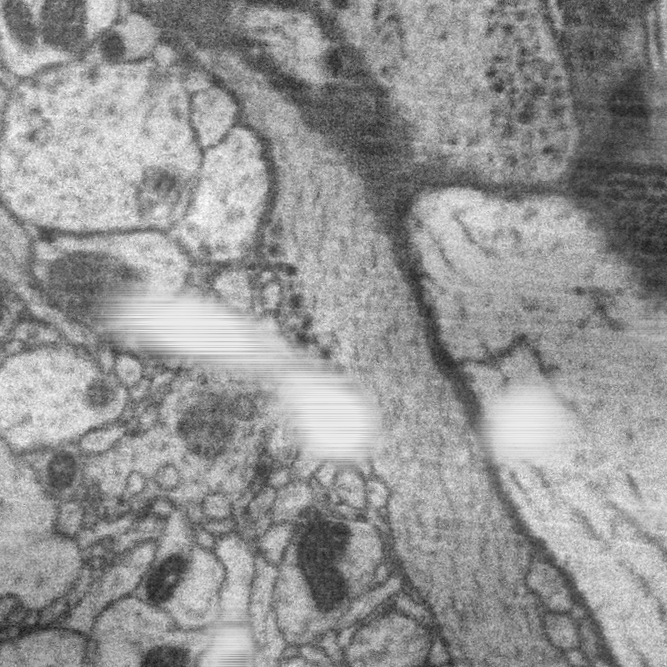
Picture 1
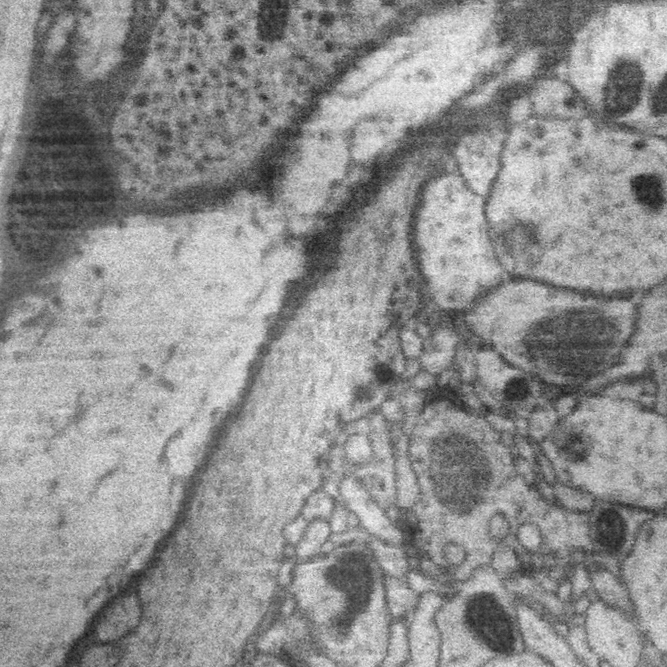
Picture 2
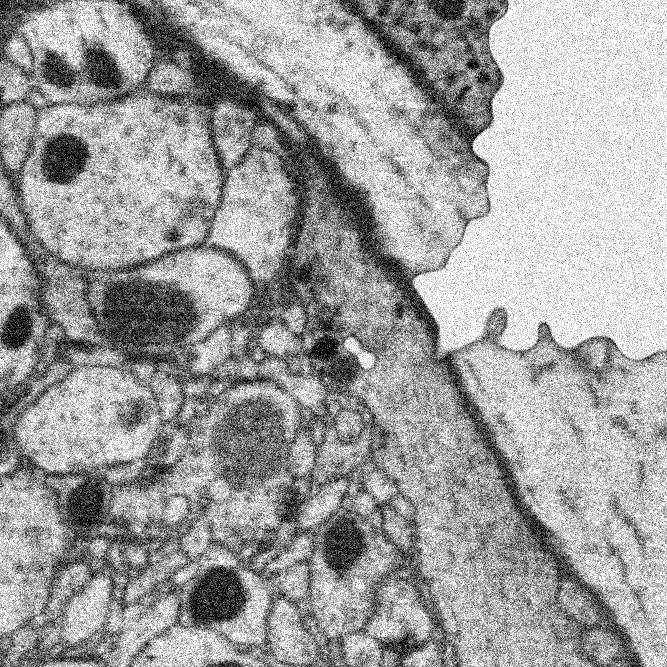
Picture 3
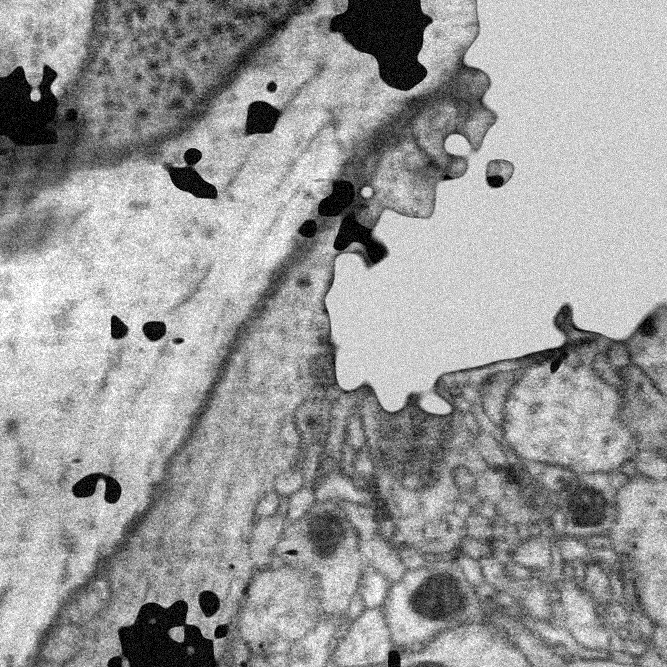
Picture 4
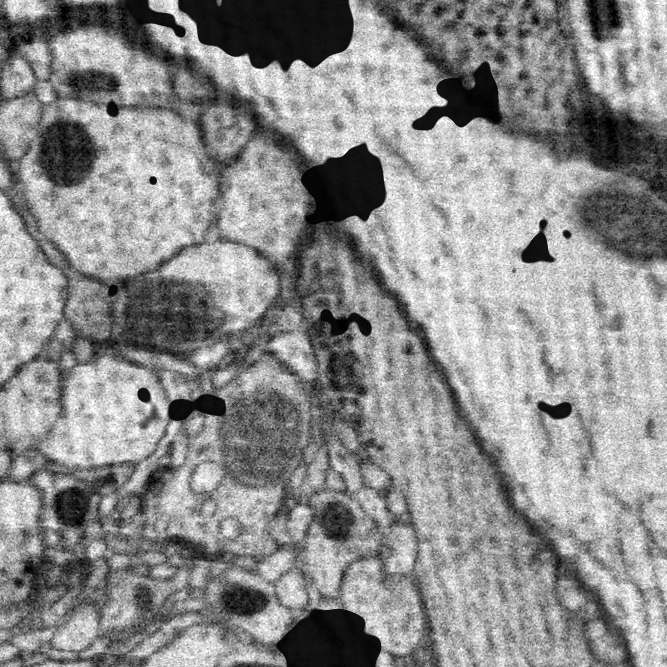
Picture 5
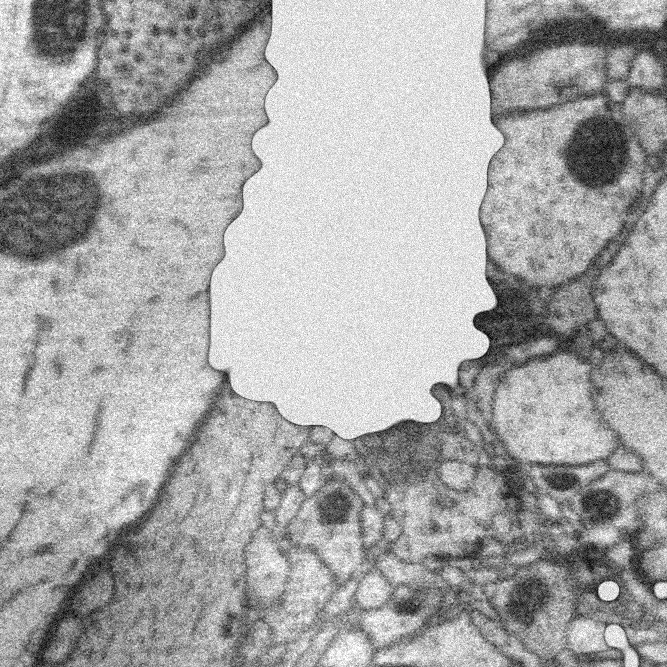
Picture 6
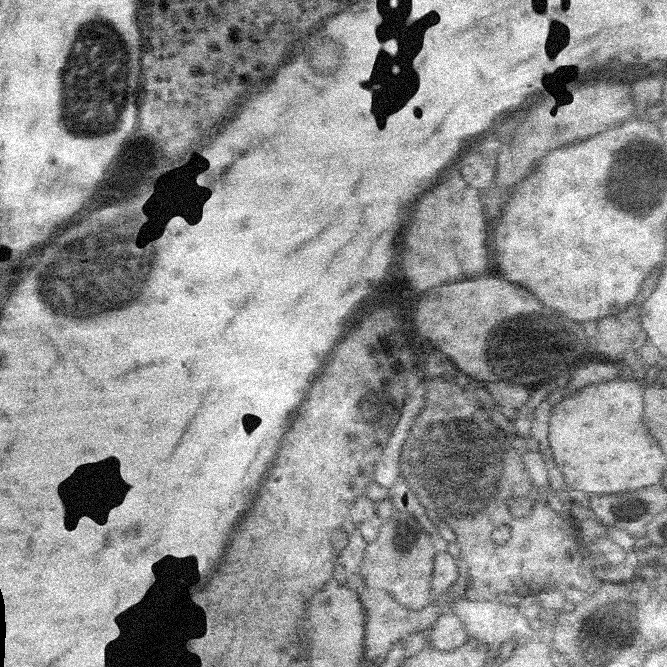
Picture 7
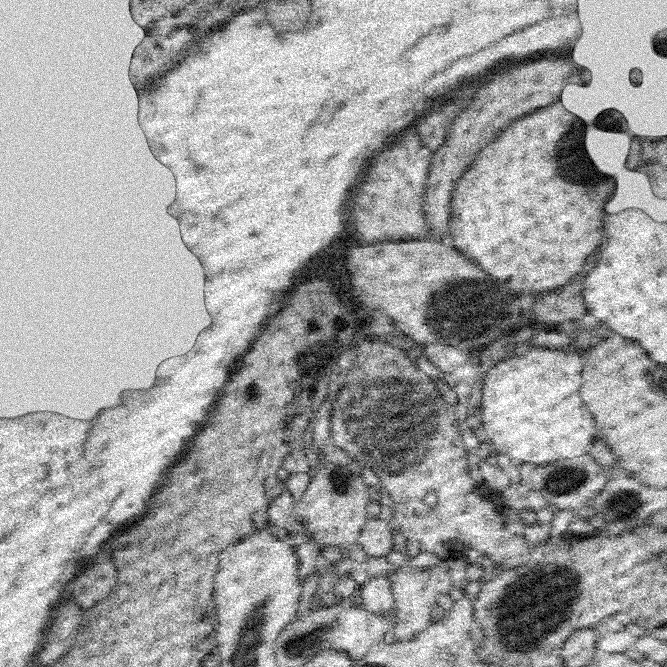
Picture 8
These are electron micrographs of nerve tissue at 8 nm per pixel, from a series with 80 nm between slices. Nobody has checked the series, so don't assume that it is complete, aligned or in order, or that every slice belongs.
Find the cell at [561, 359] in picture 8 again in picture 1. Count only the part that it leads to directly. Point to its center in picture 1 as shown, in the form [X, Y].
[51, 395]

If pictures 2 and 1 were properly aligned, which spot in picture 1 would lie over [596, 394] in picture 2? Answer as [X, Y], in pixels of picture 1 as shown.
[80, 338]

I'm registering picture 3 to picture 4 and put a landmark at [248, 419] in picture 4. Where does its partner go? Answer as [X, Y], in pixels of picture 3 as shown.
[418, 419]

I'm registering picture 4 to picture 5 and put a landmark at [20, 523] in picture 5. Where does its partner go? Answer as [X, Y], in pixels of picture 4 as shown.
[646, 523]

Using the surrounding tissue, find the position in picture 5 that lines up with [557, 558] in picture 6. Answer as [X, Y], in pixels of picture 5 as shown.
[109, 558]

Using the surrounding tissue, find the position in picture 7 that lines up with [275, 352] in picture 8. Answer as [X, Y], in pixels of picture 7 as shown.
[333, 400]

